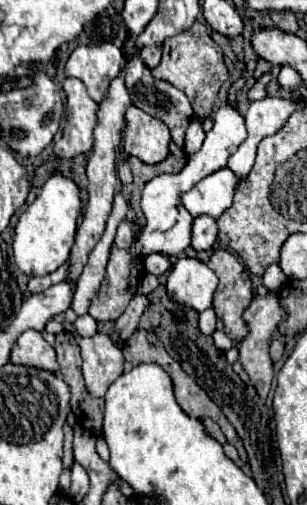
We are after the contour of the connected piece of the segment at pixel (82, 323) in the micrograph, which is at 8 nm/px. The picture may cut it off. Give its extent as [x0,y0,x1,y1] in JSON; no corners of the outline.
[73,314,97,336]

